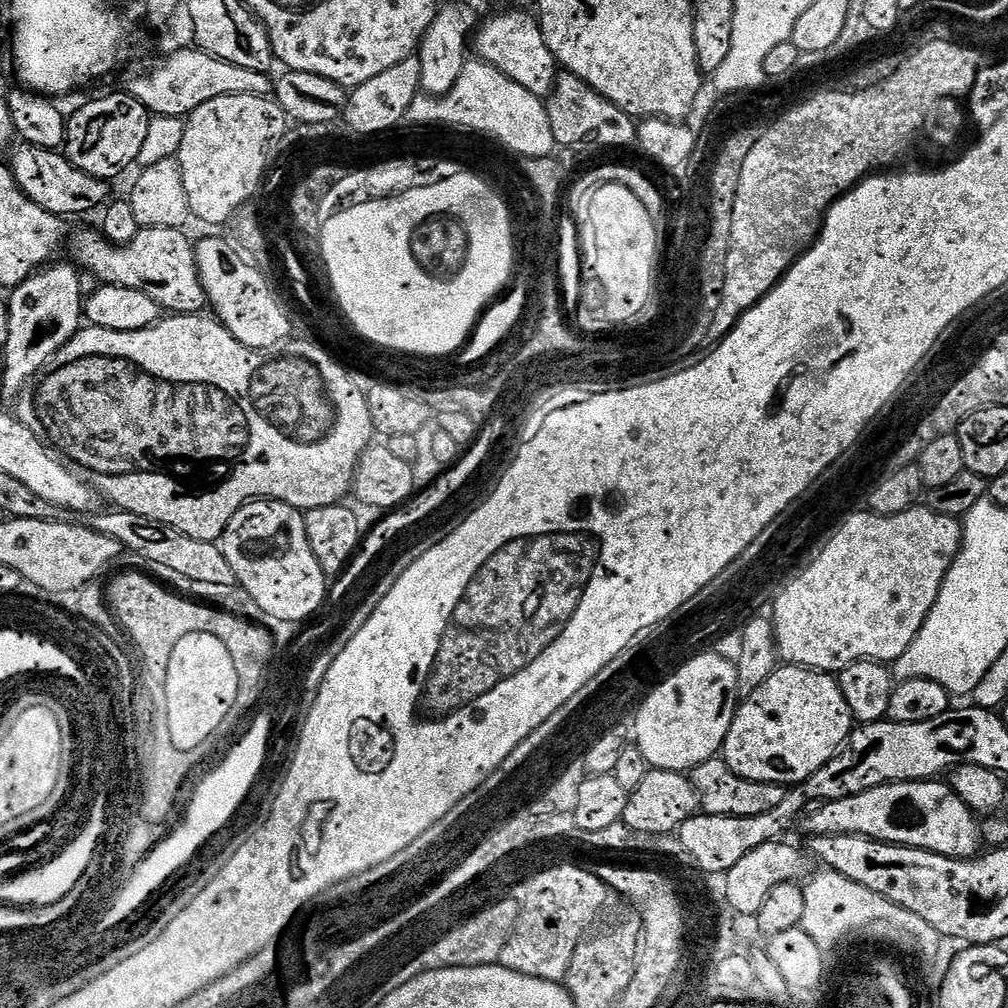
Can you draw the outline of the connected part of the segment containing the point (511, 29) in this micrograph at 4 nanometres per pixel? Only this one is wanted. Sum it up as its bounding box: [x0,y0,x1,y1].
[474,10,558,98]

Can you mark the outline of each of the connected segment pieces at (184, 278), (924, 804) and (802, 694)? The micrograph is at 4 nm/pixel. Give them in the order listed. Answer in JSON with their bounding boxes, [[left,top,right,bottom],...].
[[72,228,209,314],[803,780,982,860],[722,666,854,786]]

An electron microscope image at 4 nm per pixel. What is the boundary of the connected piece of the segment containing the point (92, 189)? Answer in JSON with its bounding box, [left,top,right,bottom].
[10,142,109,218]

